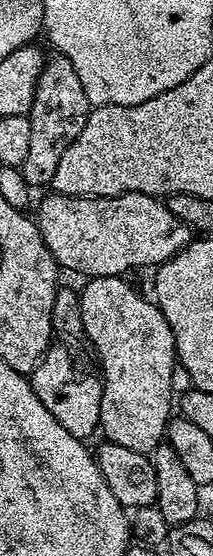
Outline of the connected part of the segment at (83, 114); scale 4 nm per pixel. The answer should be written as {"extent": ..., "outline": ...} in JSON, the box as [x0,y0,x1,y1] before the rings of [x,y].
{"extent":[21,55,91,189],"outline":[[[51,55],[42,68],[30,107],[32,146],[28,146],[28,158],[24,158],[21,167],[24,182],[28,182],[31,189],[45,189],[52,178],[56,178],[60,158],[64,155],[64,150],[68,150],[68,146],[76,142],[80,130],[84,130],[84,122],[90,117],[91,107],[72,62],[64,55]]]}

